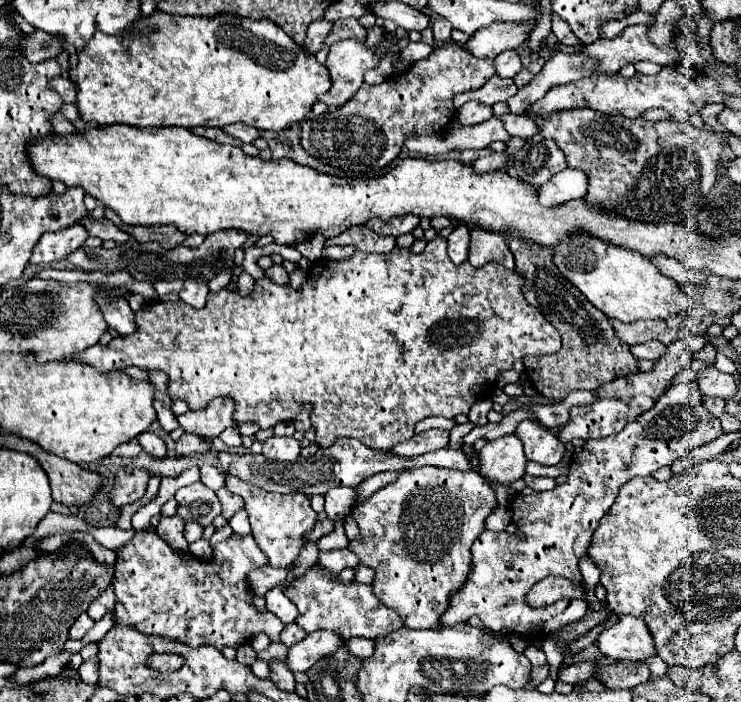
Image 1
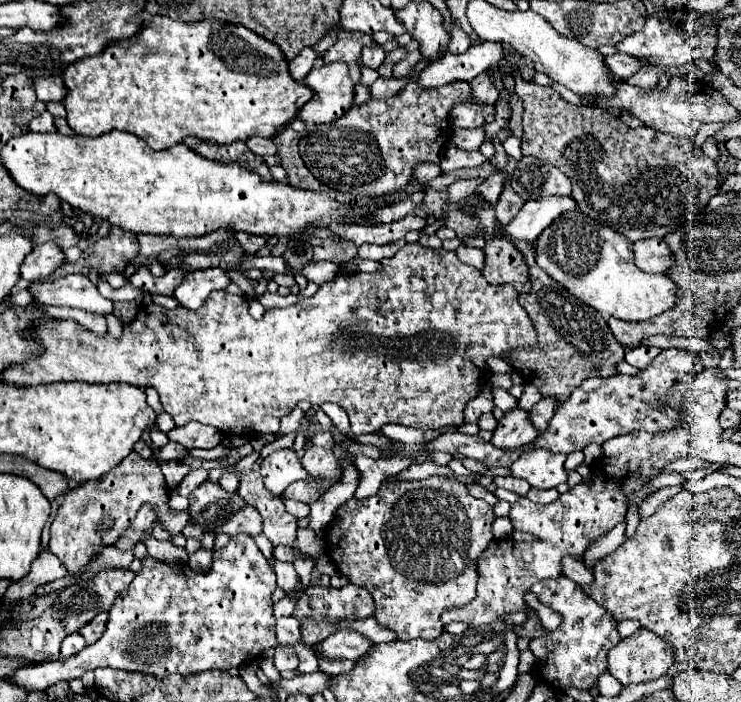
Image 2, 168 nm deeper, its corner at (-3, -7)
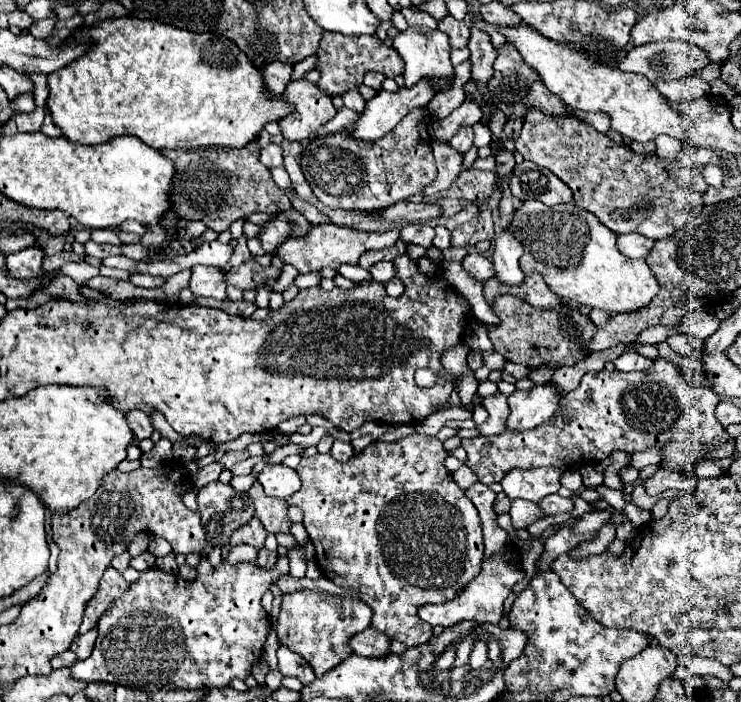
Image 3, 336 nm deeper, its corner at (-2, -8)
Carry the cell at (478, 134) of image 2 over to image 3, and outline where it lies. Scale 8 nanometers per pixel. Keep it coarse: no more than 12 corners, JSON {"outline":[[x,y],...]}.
{"outline":[[433,142],[437,178],[427,198],[447,190],[461,172],[463,156],[445,142]]}

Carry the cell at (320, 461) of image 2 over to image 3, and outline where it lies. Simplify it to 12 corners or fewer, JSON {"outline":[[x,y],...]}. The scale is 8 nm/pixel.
{"outline":[[435,436],[303,456],[323,574],[407,648],[479,574]]}

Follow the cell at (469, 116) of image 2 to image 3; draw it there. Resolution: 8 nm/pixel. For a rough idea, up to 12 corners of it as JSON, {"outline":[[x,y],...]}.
{"outline":[[473,128],[459,130],[449,142],[453,150],[465,154],[473,146]]}

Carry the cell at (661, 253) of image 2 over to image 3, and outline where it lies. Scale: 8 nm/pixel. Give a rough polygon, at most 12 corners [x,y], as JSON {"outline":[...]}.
{"outline":[[619,234],[617,248],[629,258],[645,260],[655,242],[635,234]]}

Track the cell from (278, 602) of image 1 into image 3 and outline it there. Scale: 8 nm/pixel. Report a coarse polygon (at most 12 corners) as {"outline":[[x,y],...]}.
{"outline":[[285,646],[277,650],[279,672],[301,684],[315,680],[311,666]]}

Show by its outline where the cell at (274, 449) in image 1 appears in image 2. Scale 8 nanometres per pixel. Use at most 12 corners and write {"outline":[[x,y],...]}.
{"outline":[[280,449],[262,461],[264,485],[280,495],[290,483],[302,481],[294,449]]}

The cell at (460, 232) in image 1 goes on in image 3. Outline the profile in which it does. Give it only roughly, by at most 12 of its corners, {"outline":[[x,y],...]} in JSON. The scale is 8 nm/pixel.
{"outline":[[469,254],[463,268],[471,278],[487,282],[495,274],[483,254]]}

